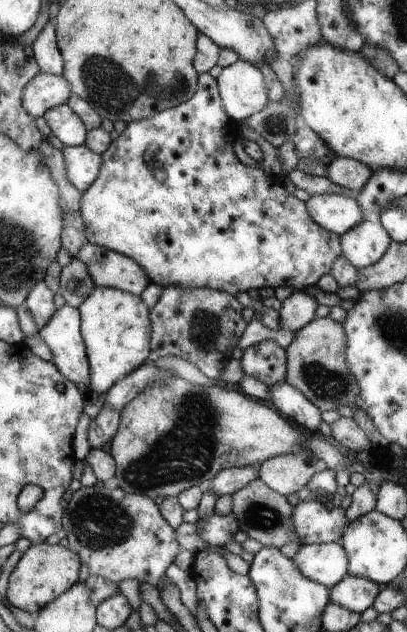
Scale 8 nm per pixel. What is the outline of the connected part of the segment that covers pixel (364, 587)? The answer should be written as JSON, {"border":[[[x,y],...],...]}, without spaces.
{"border":[[[351,575],[341,579],[329,593],[329,603],[337,603],[349,611],[362,614],[369,607],[374,606],[375,599],[382,590],[382,586]]]}

